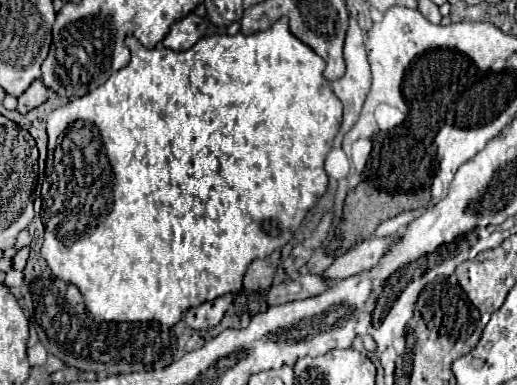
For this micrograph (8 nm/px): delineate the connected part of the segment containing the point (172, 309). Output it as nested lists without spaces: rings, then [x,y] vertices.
[[[280,18],[268,30],[254,34],[238,32],[236,36],[214,34],[200,38],[186,52],[174,52],[164,46],[148,50],[134,36],[126,38],[126,46],[130,48],[132,58],[124,68],[114,72],[96,90],[52,110],[46,118],[48,160],[40,194],[40,216],[46,228],[42,256],[54,276],[80,288],[86,308],[96,322],[156,320],[166,326],[174,326],[188,308],[240,290],[248,264],[256,258],[268,258],[294,236],[308,210],[326,192],[328,174],[324,170],[324,158],[330,152],[342,122],[342,102],[330,90],[330,82],[322,74],[326,66],[324,60],[290,32],[288,18]]]

